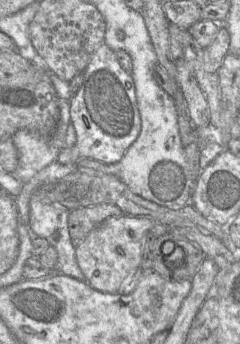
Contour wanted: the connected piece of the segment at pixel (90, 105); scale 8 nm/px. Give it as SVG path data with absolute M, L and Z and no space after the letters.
M105 42L95 51L83 72L80 88L69 100L71 123L76 131L76 142L71 147L63 147L57 161L61 164L77 164L79 160L91 158L106 164L119 162L129 146L137 139L141 130L141 118L137 106L136 90L131 73L120 65L115 51Z

